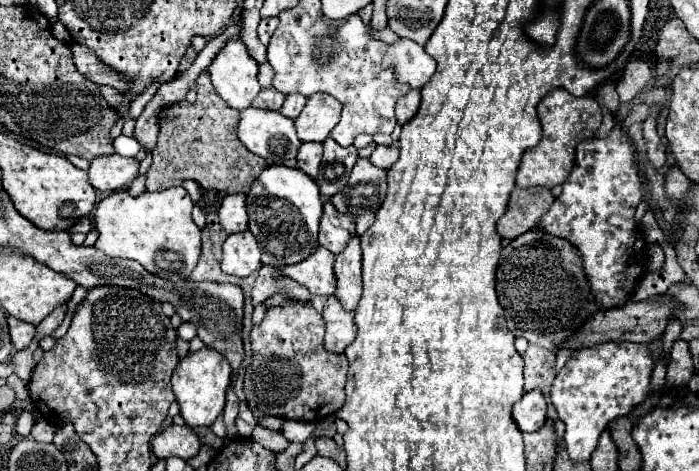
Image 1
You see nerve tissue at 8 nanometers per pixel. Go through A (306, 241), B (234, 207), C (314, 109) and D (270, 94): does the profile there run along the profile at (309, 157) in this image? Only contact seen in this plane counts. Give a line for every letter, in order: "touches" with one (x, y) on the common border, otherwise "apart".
A: touches (306, 173)
B: apart
C: touches (312, 141)
D: apart

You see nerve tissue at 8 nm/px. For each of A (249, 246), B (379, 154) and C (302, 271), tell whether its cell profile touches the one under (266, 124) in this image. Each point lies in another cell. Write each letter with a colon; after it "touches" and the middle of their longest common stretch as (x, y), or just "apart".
A: apart
B: apart
C: apart

